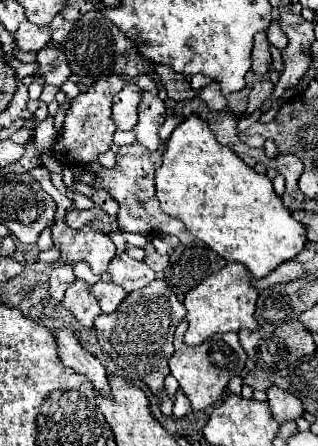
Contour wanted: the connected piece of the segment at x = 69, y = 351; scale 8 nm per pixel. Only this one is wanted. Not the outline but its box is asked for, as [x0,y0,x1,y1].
[55,328,111,396]

